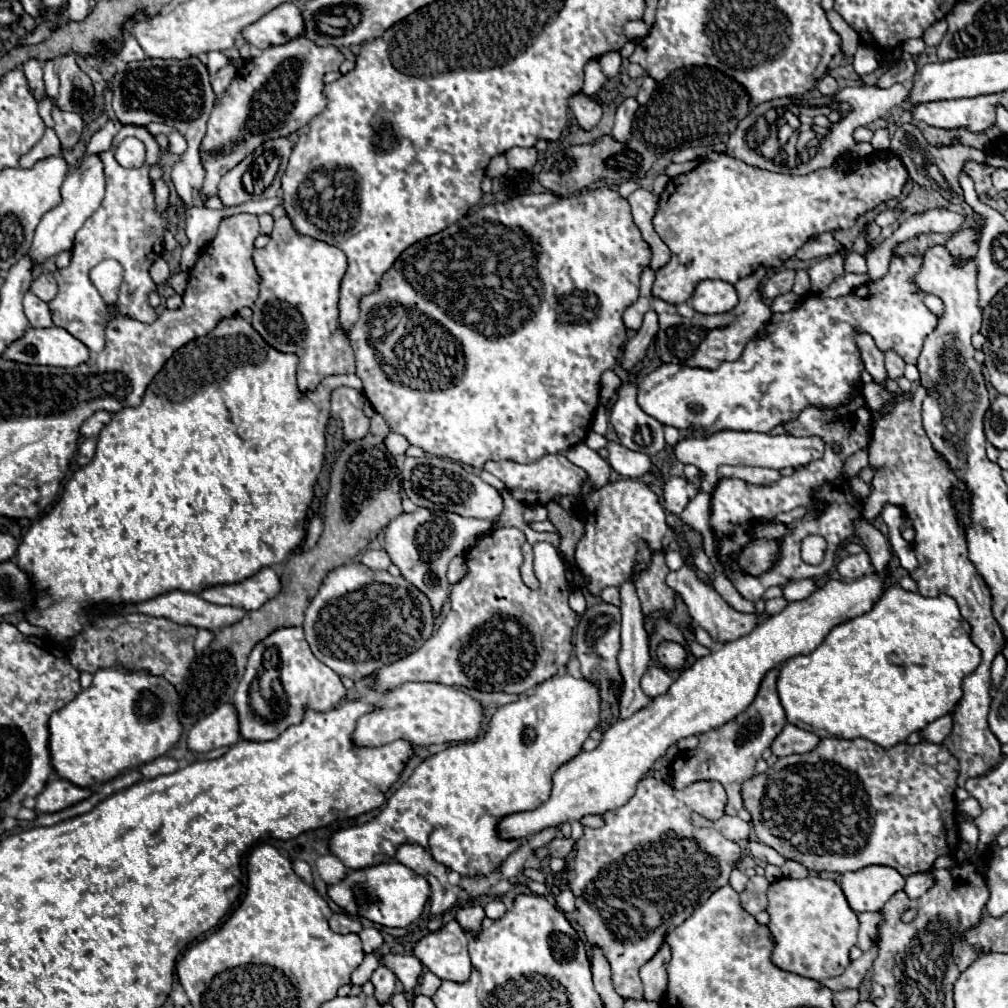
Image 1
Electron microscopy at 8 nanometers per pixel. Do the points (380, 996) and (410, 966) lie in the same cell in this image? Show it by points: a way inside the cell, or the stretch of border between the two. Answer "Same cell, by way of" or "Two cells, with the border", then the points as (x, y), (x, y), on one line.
Two cells, with the border (380, 965), (385, 966), (385, 968), (388, 968), (389, 970), (391, 970), (393, 974), (395, 974), (395, 976), (398, 978), (398, 984)

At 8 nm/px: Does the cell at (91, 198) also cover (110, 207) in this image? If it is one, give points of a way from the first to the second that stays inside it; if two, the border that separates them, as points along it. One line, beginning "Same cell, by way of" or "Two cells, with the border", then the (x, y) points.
Two cells, with the border (71, 251), (79, 228), (97, 211), (105, 195), (106, 178), (100, 154)

